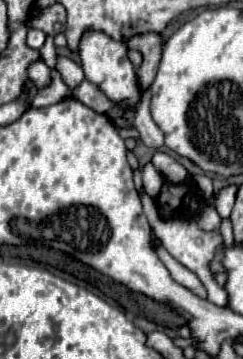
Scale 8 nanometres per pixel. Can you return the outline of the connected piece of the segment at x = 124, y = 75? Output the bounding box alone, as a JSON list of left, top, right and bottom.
[80,31,142,111]

